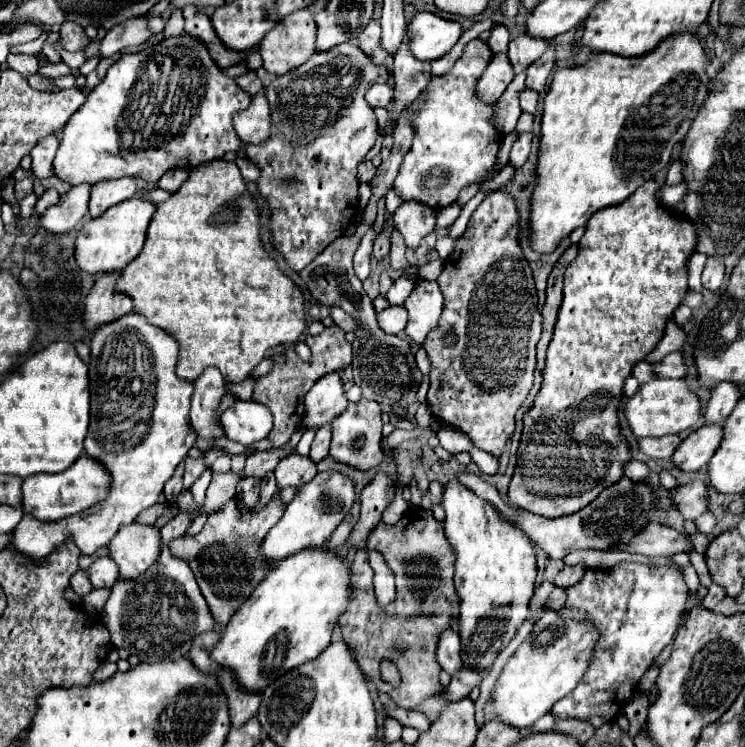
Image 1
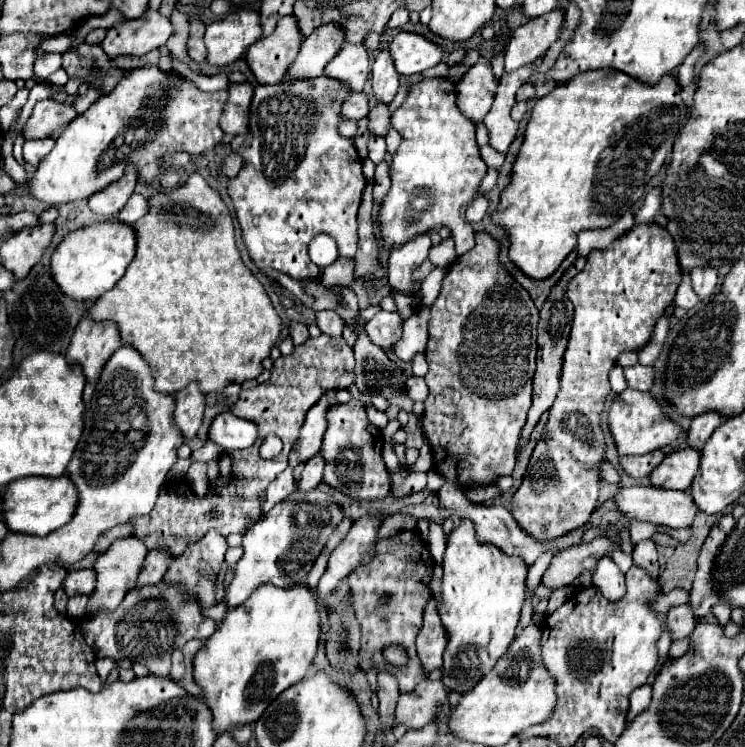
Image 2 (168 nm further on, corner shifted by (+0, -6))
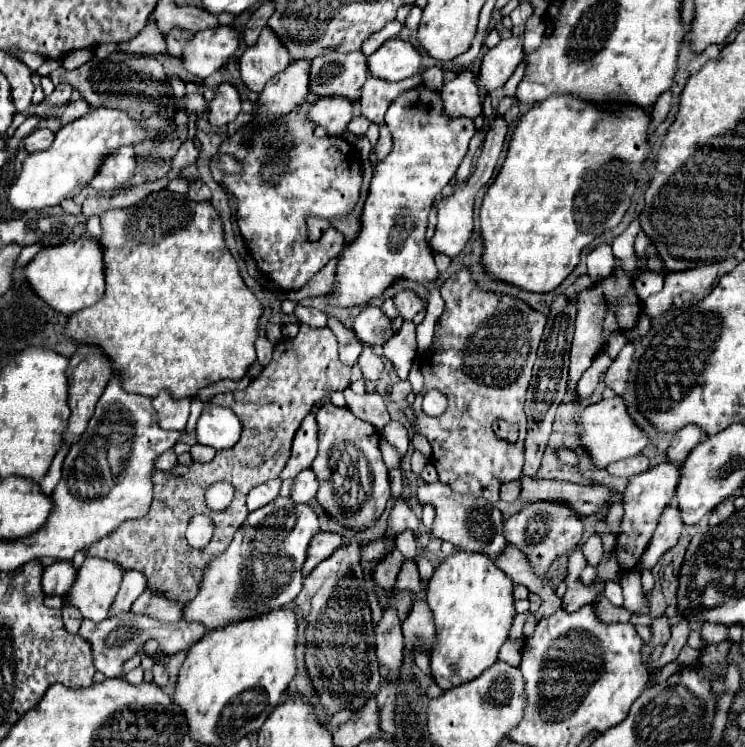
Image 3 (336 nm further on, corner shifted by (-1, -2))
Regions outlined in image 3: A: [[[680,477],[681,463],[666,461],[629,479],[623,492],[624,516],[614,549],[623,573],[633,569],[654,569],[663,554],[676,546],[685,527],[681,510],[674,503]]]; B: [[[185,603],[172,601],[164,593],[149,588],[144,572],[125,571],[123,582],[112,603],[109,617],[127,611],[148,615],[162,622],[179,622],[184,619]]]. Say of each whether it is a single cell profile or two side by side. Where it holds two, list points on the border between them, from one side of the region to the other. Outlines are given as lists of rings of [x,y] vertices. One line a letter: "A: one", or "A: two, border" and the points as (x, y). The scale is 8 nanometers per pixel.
A: two, border (673, 502), (661, 511), (653, 534), (639, 557), (636, 568)
B: two, border (147, 586), (131, 604), (131, 610)

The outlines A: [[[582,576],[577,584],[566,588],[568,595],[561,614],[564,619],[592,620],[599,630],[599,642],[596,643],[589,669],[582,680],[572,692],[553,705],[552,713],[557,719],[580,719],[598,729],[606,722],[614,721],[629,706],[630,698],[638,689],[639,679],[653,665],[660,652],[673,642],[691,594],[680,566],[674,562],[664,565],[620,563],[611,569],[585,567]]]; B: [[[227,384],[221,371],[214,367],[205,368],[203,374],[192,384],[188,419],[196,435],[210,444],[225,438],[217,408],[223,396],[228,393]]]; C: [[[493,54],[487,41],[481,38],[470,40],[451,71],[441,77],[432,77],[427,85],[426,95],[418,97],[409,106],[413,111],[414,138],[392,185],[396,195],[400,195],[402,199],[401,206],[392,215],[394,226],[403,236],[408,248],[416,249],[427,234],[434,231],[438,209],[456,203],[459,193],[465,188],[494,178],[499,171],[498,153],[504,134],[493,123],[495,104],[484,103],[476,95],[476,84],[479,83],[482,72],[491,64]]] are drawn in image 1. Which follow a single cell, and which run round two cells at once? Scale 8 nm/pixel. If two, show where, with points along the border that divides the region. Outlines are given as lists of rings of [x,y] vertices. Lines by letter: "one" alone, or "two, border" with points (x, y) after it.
A: one
B: one
C: two, border (402, 201), (406, 199), (418, 200), (436, 210)

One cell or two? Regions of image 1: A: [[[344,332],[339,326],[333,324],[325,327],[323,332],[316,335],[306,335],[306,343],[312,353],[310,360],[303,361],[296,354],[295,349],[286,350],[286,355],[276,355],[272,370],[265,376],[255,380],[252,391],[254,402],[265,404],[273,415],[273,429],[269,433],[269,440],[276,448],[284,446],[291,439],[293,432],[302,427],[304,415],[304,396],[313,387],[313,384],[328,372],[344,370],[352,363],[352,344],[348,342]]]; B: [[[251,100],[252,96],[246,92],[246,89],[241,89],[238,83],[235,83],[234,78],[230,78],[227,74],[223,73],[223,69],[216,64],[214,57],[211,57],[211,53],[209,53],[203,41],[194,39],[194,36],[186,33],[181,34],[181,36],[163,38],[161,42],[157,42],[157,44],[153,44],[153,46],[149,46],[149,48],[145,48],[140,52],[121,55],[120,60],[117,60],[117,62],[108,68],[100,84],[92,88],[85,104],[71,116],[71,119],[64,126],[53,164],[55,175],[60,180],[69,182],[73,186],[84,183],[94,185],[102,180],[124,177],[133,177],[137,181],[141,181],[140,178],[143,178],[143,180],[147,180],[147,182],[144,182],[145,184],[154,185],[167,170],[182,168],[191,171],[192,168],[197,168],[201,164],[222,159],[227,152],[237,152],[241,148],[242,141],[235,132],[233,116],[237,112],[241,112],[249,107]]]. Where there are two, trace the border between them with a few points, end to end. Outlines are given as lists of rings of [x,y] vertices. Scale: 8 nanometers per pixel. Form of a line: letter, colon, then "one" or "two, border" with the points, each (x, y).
A: one
B: one

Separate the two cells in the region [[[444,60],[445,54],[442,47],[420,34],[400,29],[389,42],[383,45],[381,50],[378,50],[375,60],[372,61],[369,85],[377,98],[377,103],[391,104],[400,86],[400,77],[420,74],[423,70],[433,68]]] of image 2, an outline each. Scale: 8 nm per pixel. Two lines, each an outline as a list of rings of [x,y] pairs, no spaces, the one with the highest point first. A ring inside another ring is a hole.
[[[400,29],[387,45],[399,77],[420,74],[445,60],[442,47],[414,32]]]
[[[387,43],[383,45],[381,50],[378,50],[375,60],[372,61],[369,85],[377,98],[377,103],[380,104],[391,104],[397,94],[400,77],[395,70],[391,55],[389,55]]]

